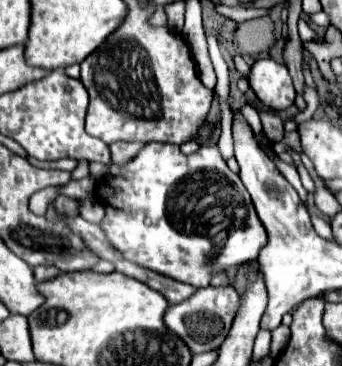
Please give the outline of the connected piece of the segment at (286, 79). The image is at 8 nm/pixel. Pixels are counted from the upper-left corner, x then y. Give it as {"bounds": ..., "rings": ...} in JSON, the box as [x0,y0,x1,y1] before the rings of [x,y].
{"bounds":[250,57,294,111],"rings":[[[272,57],[256,59],[250,73],[250,87],[256,97],[270,109],[280,111],[294,105],[294,85],[288,67]]]}

